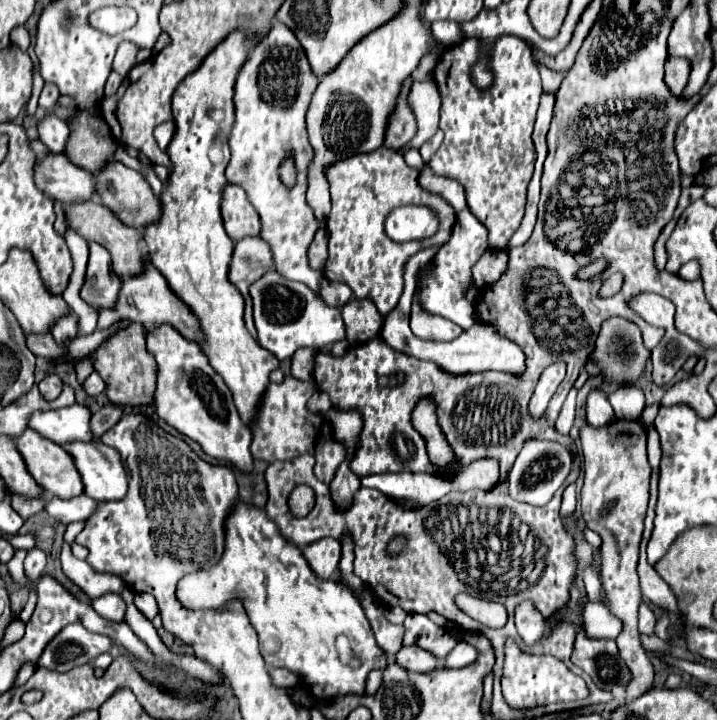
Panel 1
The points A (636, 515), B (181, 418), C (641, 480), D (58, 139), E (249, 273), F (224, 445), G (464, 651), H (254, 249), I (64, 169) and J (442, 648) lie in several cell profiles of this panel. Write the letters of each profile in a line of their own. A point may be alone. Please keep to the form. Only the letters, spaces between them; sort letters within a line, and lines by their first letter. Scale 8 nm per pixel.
A C
B F
D
E H
G
I
J

